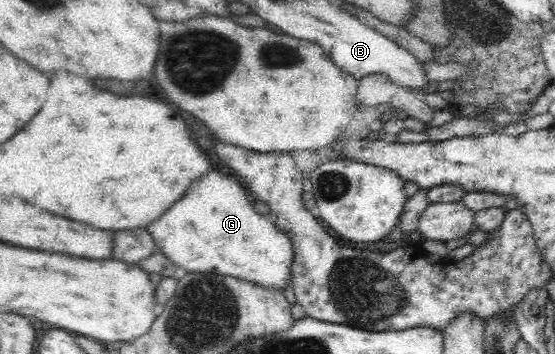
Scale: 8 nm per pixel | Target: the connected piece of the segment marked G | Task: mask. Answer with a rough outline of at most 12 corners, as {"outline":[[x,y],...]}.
{"outline":[[208,172],[147,229],[179,273],[283,293],[291,239]]}

